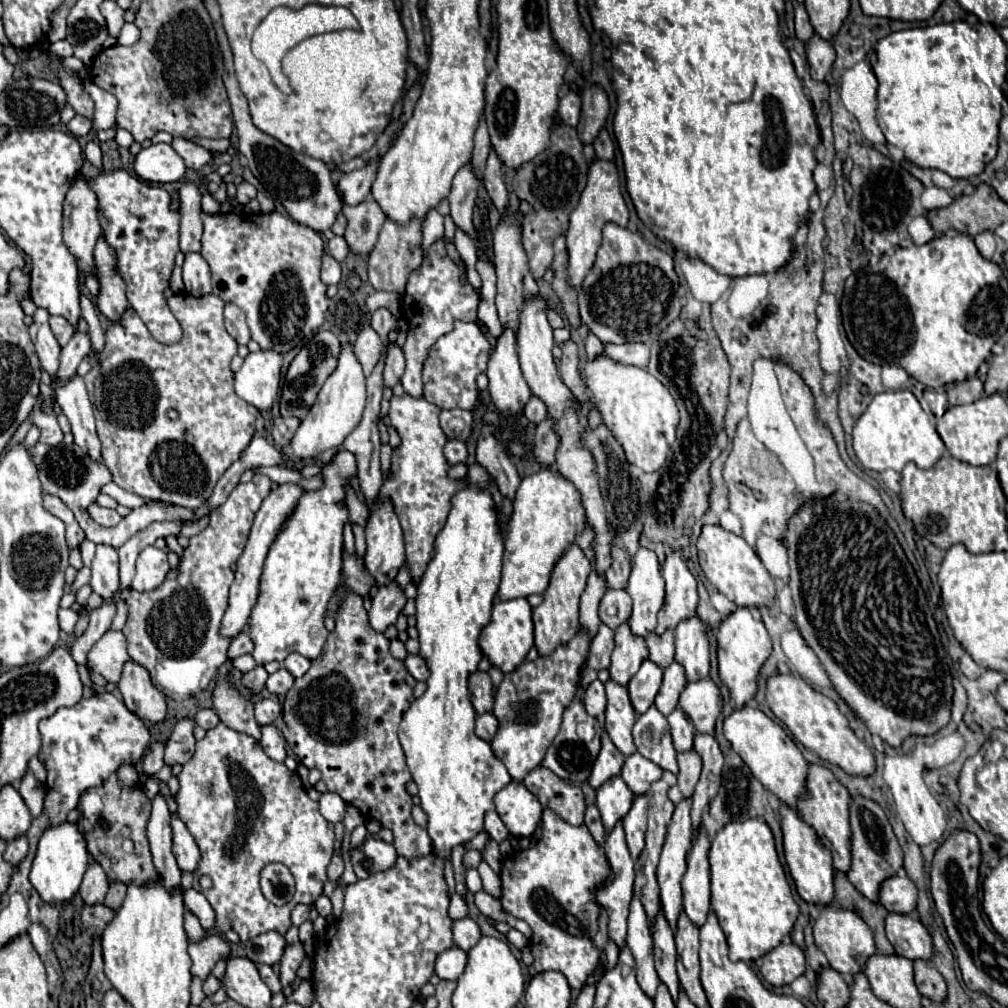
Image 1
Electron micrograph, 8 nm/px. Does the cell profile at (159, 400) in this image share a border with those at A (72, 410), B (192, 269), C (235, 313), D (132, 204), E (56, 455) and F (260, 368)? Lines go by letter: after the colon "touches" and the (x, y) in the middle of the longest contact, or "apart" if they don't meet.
A: touches (97, 434)
B: touches (194, 295)
C: touches (225, 326)
D: touches (152, 334)
E: touches (108, 468)
F: touches (240, 396)

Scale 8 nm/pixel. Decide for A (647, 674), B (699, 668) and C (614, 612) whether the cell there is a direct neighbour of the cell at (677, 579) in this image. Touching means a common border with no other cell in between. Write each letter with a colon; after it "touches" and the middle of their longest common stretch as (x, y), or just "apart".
A: apart
B: touches (683, 620)
C: apart

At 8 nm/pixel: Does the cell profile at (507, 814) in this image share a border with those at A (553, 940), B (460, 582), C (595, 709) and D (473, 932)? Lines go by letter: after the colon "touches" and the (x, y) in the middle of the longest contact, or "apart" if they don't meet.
A: touches (541, 817)
B: touches (498, 791)
C: apart
D: apart

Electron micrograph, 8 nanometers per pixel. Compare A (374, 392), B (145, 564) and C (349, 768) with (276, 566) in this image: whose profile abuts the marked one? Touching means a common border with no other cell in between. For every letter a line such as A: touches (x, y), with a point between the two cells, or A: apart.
A: touches (354, 458)
B: apart
C: touches (323, 647)

